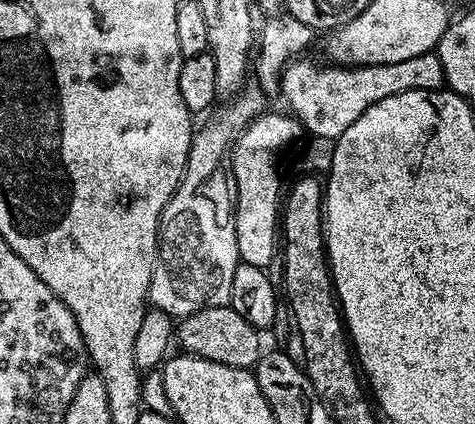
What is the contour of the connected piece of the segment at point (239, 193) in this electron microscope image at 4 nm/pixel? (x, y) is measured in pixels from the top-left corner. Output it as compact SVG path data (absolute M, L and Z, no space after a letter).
M267 110L258 115L234 140L232 169L234 170L234 228L238 258L248 265L269 268L274 254L280 251L280 200L284 195L278 176L278 158L282 150L297 137L300 124L293 114L281 115Z

